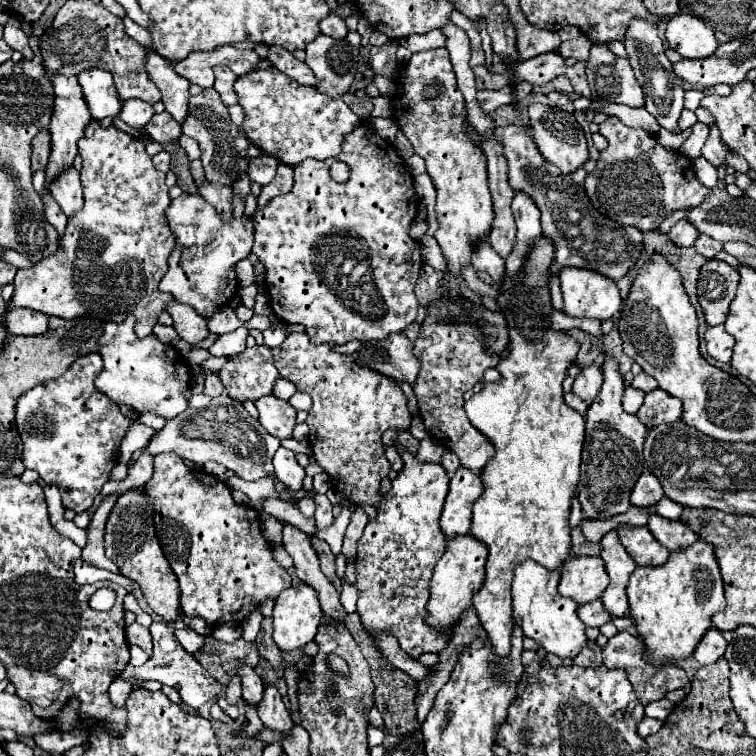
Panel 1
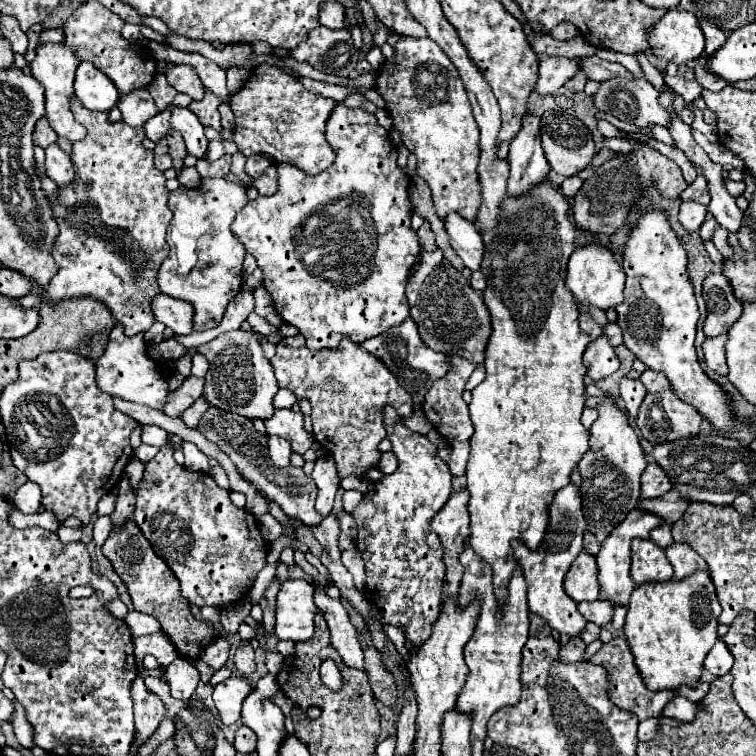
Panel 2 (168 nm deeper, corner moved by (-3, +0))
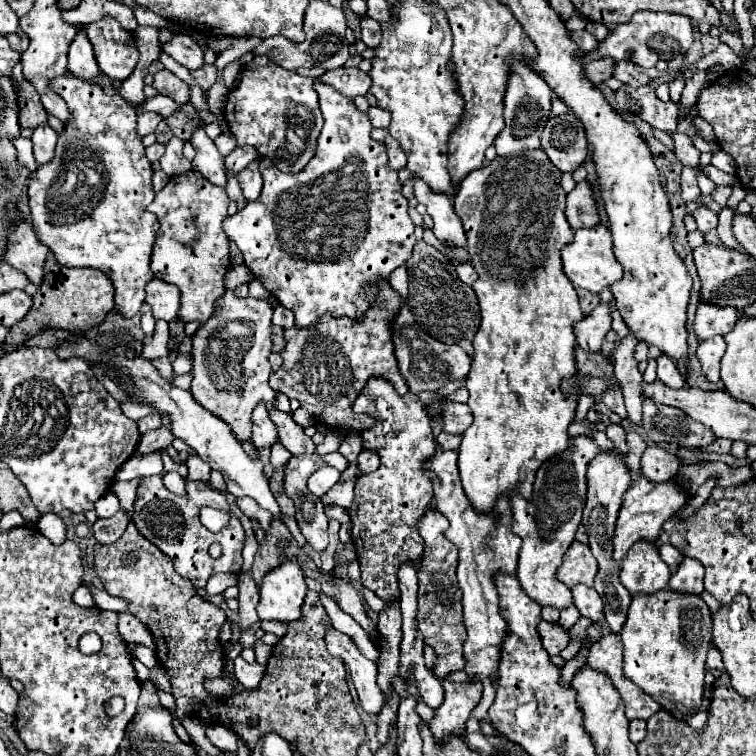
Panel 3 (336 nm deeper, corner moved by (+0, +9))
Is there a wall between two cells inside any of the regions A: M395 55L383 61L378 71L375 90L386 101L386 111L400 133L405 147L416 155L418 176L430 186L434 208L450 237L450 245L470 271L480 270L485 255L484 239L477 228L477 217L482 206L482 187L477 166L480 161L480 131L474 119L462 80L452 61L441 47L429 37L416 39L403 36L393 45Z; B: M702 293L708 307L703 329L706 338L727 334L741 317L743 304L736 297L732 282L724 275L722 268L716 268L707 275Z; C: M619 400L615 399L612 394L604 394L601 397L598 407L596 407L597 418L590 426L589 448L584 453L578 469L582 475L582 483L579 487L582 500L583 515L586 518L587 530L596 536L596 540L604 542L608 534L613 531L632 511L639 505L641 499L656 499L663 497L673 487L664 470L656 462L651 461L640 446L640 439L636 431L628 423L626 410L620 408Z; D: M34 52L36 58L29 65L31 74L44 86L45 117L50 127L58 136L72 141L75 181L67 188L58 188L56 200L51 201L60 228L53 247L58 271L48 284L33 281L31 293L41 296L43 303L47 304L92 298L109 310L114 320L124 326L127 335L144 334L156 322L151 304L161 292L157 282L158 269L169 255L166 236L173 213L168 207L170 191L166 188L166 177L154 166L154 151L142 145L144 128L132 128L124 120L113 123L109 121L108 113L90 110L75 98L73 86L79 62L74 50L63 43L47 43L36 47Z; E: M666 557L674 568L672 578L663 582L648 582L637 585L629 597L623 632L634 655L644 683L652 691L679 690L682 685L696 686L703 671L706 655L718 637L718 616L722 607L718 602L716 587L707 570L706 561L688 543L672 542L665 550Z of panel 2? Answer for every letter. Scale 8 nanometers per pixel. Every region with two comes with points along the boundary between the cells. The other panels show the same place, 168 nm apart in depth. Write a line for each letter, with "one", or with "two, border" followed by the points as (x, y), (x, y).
A: two, border (443, 221), (450, 212), (455, 212), (475, 223)
B: one
C: two, border (650, 460), (640, 476), (641, 498)
D: two, border (74, 97), (70, 110), (73, 116), (86, 129), (86, 133), (81, 139), (72, 143)
E: two, border (706, 570), (696, 569), (683, 577), (671, 578)

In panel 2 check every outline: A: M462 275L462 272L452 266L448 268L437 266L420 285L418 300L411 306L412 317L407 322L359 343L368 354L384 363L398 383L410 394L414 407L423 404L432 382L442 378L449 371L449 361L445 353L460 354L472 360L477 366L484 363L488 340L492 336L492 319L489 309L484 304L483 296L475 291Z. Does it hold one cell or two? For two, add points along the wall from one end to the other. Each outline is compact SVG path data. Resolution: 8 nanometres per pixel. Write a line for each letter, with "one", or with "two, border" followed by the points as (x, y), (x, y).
A: two, border (412, 317), (421, 340), (427, 346), (444, 354)

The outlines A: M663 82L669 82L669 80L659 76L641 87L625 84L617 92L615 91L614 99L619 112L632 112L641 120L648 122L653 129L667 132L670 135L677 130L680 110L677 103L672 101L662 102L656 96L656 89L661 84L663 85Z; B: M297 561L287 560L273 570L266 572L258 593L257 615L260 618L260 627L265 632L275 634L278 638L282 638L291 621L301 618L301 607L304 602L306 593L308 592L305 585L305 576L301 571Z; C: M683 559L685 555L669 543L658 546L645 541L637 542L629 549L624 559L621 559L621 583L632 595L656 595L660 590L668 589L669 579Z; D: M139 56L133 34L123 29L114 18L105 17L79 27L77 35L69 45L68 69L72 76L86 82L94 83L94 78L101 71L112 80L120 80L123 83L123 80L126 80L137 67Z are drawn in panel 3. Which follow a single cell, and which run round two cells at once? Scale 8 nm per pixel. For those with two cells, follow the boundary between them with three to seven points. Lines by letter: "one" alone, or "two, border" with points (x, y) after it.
A: one
B: two, border (260, 620), (275, 619), (287, 625)
C: two, border (659, 546), (657, 548), (658, 553), (671, 574)
D: two, border (79, 28), (85, 32), (92, 46), (94, 59), (100, 70)

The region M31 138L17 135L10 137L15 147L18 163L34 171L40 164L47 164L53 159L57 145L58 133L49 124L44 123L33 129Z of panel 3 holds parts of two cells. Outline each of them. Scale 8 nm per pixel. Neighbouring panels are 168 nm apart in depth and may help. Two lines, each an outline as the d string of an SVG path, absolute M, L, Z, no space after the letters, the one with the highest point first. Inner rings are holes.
M44 123L33 129L31 136L33 156L37 164L47 164L53 159L58 133L49 124Z
M17 135L16 137L10 137L10 141L12 141L13 147L15 147L18 163L23 163L29 167L29 171L34 171L38 164L34 160L31 139Z

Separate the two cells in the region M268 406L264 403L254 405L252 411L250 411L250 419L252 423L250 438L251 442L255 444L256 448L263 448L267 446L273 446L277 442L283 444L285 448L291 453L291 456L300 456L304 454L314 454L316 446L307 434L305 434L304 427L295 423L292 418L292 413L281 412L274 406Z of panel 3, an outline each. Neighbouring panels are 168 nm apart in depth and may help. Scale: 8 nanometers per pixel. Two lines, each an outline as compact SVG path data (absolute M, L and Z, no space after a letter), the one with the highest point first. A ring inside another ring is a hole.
M264 403L254 405L250 411L252 423L250 438L256 448L273 446L278 442L275 424L269 419L268 406Z
M270 406L269 419L275 424L278 442L283 444L291 453L291 456L314 454L316 446L307 434L304 427L295 423L292 413L281 412L274 406Z

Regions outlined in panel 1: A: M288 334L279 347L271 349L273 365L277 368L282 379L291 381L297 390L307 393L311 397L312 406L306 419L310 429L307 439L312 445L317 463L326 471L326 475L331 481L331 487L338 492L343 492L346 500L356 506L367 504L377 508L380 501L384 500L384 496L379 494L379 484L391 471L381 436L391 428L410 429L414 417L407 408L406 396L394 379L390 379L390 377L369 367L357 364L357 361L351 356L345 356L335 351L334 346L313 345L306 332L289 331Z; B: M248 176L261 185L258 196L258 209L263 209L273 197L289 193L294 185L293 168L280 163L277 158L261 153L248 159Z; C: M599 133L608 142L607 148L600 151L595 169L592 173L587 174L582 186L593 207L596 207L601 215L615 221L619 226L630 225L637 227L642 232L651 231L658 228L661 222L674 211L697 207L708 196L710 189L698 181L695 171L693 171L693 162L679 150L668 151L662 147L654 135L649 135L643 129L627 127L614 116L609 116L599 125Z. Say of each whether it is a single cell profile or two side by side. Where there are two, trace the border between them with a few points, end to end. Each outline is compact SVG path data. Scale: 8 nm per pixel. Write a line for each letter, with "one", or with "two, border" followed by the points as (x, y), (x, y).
A: one
B: two, border (280, 163), (276, 167), (275, 175), (272, 179), (267, 184), (261, 186)
C: one

